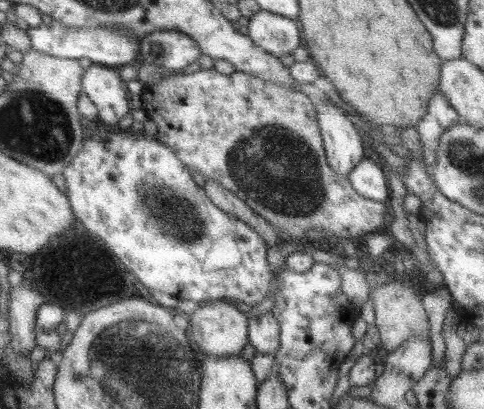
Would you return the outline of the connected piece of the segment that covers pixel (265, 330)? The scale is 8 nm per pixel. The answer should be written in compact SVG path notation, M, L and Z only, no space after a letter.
M270 312L248 320L248 343L256 353L274 354L278 349L279 337L278 324Z

